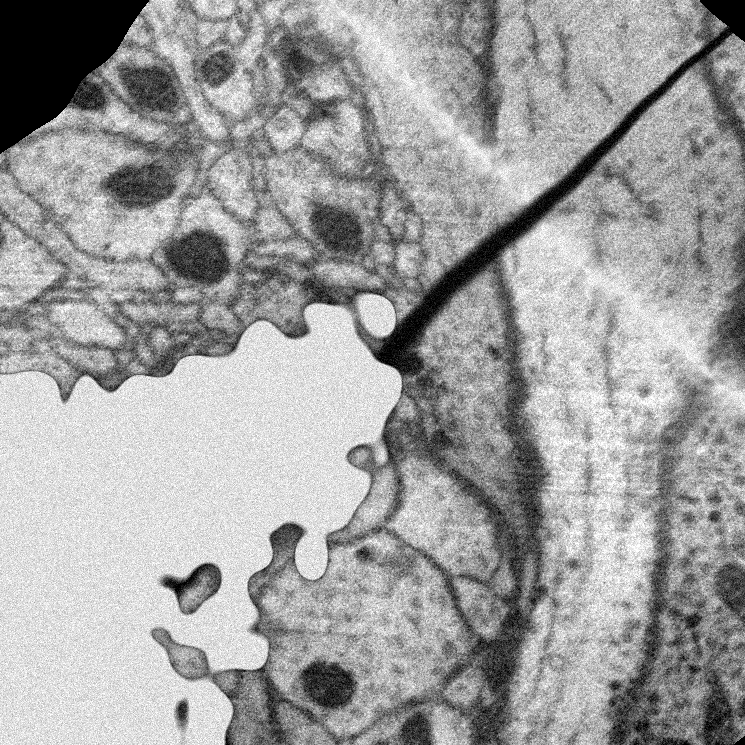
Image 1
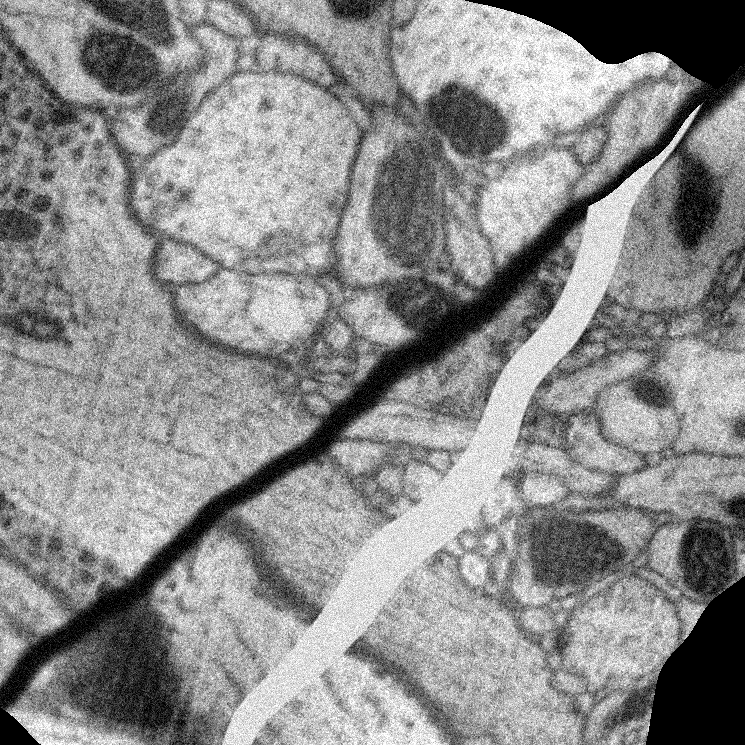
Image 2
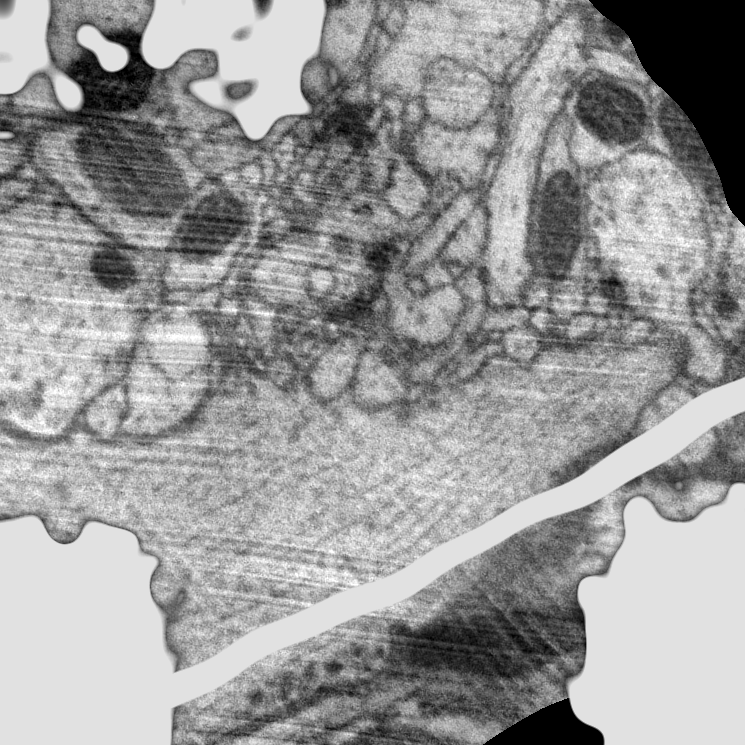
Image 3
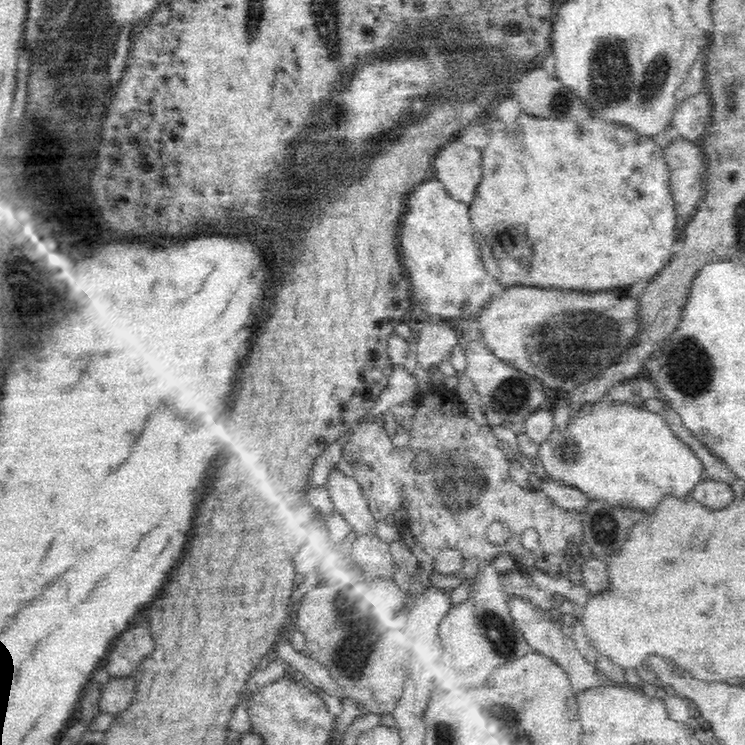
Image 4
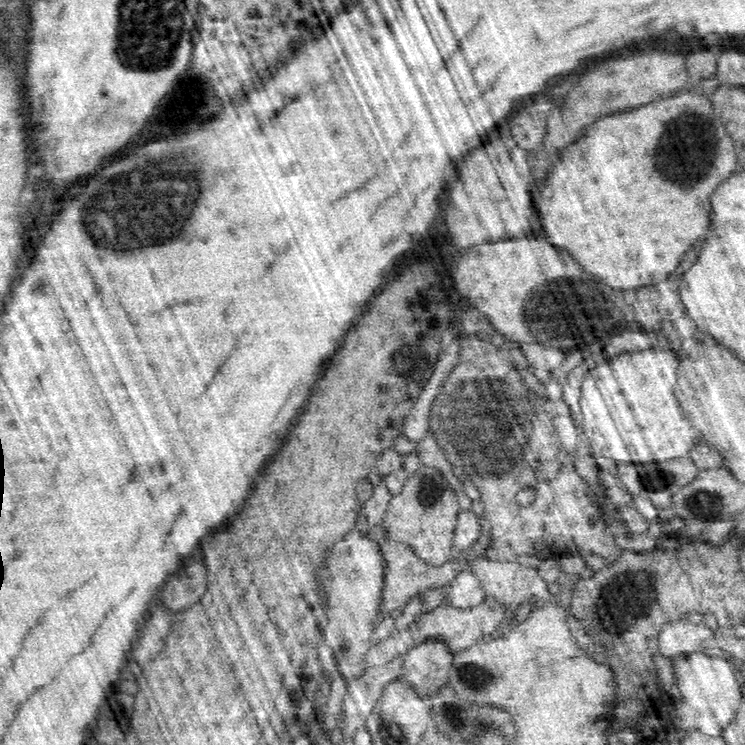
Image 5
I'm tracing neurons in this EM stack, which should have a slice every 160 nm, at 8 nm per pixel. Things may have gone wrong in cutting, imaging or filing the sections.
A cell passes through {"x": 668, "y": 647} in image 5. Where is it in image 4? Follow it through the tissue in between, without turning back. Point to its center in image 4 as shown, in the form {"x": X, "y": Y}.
{"x": 739, "y": 591}

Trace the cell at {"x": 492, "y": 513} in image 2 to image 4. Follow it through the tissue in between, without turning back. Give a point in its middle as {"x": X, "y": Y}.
{"x": 374, "y": 555}

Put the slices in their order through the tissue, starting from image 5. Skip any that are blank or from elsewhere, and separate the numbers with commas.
5, 1, 4, 2, 3

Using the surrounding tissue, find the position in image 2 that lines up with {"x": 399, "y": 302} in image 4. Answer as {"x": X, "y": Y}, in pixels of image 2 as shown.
{"x": 279, "y": 368}

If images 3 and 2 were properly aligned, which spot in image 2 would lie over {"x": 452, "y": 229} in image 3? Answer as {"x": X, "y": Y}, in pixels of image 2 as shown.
{"x": 527, "y": 464}

